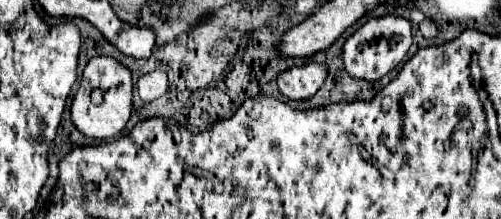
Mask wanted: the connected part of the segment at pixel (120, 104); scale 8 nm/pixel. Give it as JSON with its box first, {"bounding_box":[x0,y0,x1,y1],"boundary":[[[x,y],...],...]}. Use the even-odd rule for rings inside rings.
{"bounding_box":[71,56,133,140],"boundary":[[[95,56],[87,62],[85,70],[83,70],[83,78],[81,78],[81,86],[73,96],[71,102],[71,122],[75,124],[75,128],[85,134],[87,138],[95,138],[95,140],[103,140],[109,136],[119,134],[133,110],[133,82],[131,82],[131,72],[117,62],[111,56]],[[99,90],[103,94],[103,100],[99,104],[93,104],[91,94]]]}

